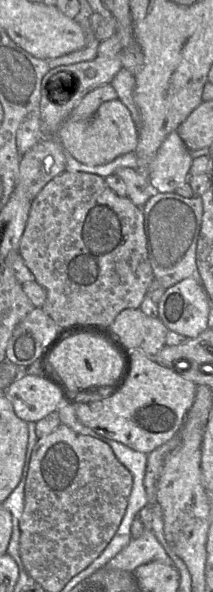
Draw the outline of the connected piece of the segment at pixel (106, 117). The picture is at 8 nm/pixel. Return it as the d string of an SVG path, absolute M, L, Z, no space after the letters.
M115 99L104 102L90 119L78 121L66 119L57 132L57 138L65 151L77 161L97 166L134 152L138 144L138 128L130 110L119 99Z

